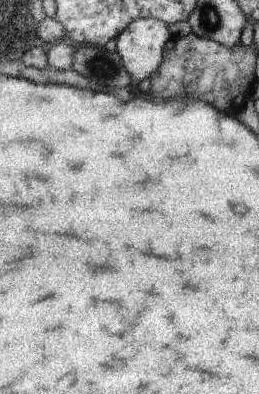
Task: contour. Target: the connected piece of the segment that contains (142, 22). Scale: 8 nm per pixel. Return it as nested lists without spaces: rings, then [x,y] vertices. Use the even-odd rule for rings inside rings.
[[[139,19],[117,37],[117,54],[135,83],[153,76],[161,66],[165,45],[171,40],[168,26],[157,19]]]

